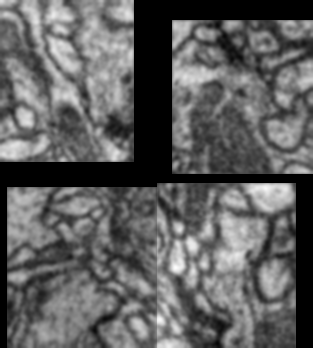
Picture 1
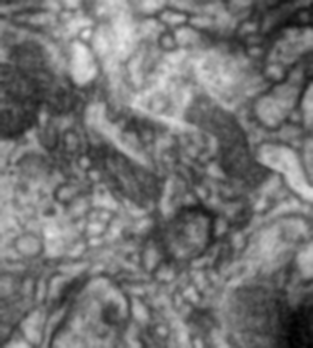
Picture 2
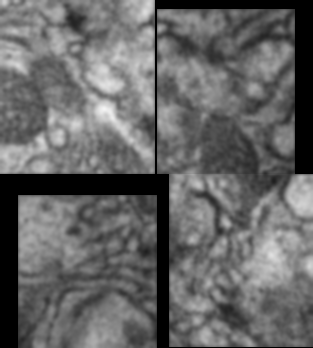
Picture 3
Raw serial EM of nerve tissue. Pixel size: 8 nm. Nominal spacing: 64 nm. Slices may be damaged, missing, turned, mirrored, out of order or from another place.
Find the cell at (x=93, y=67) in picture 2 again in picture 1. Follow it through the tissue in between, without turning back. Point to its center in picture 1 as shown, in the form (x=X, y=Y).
(x=62, y=51)

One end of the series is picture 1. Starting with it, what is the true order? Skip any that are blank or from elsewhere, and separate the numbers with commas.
1, 3, 2

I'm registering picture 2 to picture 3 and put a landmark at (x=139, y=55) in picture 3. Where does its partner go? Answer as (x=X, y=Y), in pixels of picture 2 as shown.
(x=143, y=48)

